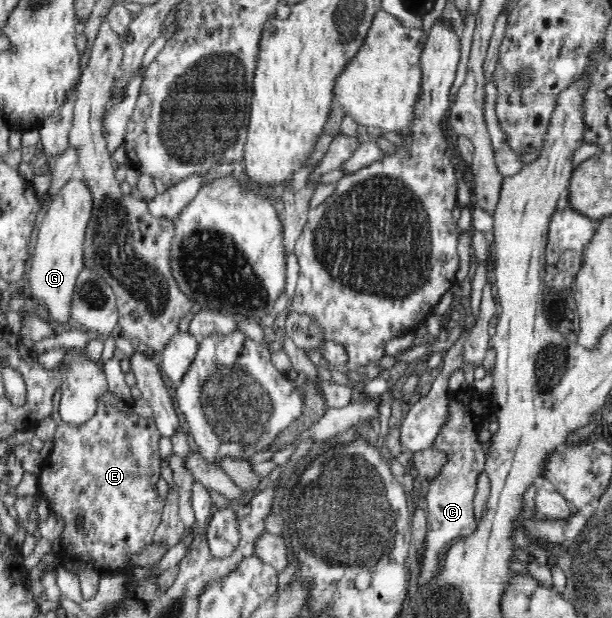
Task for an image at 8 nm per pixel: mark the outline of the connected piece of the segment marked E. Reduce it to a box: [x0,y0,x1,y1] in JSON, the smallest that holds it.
[38,389,164,578]

